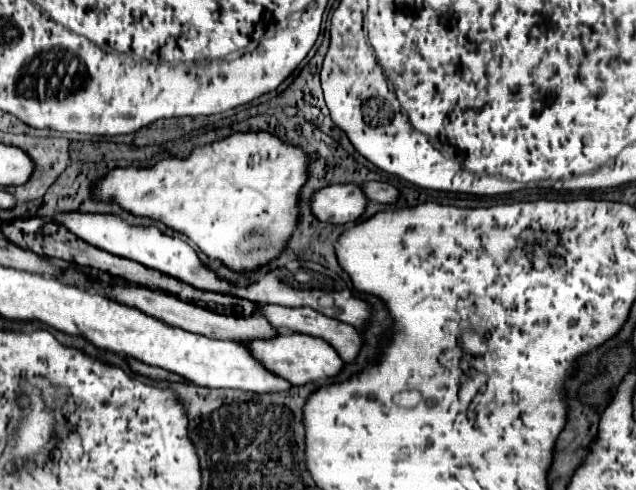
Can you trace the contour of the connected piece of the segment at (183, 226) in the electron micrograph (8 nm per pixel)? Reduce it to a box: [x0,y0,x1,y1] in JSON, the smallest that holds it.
[94,133,308,271]

